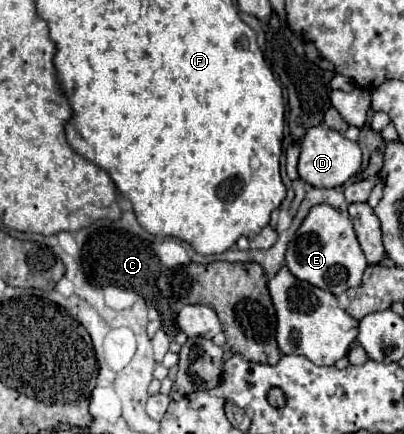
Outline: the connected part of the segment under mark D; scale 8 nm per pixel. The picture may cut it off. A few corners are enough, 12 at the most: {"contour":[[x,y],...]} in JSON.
{"contour":[[314,126],[300,142],[298,174],[338,188],[362,166],[356,142]]}

